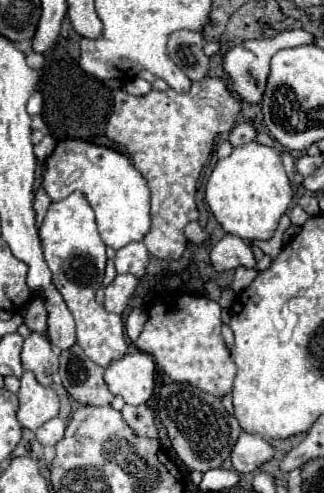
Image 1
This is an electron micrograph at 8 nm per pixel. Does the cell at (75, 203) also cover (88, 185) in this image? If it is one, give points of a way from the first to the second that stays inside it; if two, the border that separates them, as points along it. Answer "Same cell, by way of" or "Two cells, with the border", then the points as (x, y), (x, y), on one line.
Two cells, with the border (52, 202), (62, 201), (75, 191), (83, 193), (91, 209), (95, 212), (99, 235), (105, 245)

